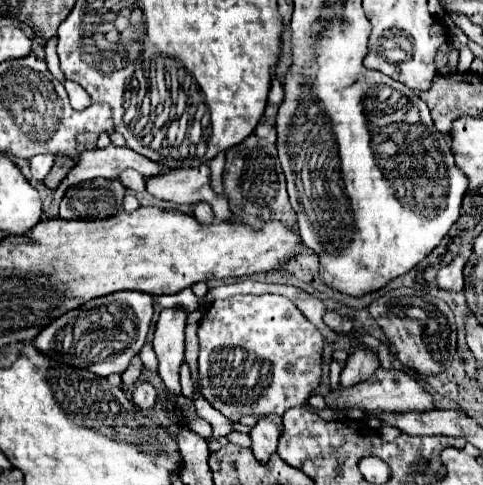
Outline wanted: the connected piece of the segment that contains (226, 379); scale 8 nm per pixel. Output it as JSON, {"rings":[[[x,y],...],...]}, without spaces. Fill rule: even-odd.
{"rings":[[[235,295],[229,299],[217,299],[211,303],[211,307],[205,311],[203,319],[199,321],[199,391],[201,395],[219,411],[223,413],[229,421],[239,423],[241,417],[245,415],[255,415],[255,417],[265,417],[265,415],[283,415],[291,407],[305,405],[309,395],[315,391],[315,387],[321,381],[321,351],[323,351],[323,335],[317,331],[317,327],[303,317],[303,313],[285,297],[281,295]]]}

